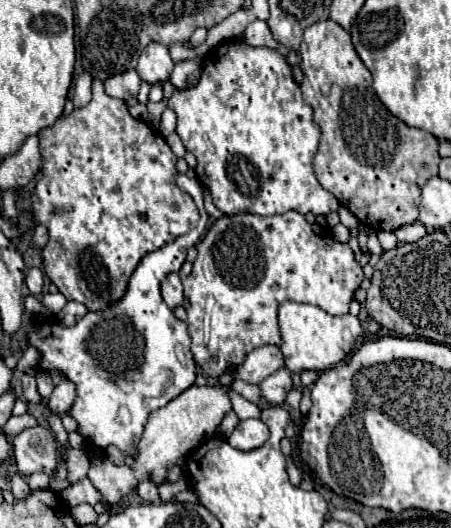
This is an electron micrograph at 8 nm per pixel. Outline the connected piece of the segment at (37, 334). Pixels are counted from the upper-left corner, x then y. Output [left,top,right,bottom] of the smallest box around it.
[24,175,208,457]

